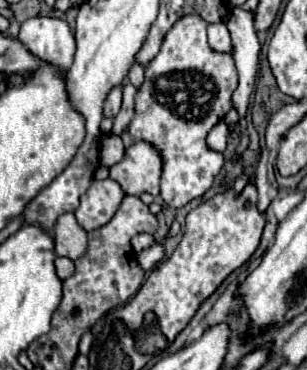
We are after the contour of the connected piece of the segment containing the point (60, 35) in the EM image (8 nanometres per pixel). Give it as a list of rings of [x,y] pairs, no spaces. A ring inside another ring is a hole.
[[[33,16],[21,24],[19,40],[39,58],[69,68],[75,54],[75,34],[71,26],[55,16]]]

